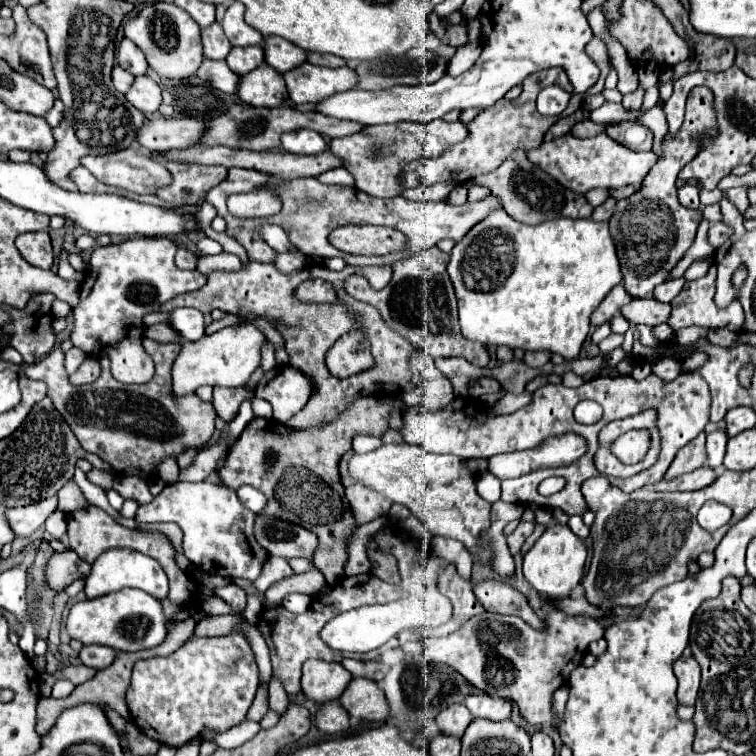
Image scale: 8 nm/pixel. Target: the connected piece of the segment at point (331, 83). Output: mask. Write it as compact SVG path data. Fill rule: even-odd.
M309 62L289 70L283 74L287 82L289 98L295 104L305 102L321 102L321 98L333 96L337 92L345 92L357 86L359 76L355 70L343 66L343 68L321 68L313 66Z

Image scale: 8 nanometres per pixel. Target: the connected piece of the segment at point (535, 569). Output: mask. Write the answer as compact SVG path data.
M553 522L547 526L543 536L533 544L533 548L525 554L523 574L537 592L553 598L565 598L569 596L571 588L581 580L585 568L585 556L587 556L587 548L581 542L581 538L577 538L569 526Z

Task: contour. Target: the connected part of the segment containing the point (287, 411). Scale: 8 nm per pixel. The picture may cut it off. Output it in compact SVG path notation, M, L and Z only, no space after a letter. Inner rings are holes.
M277 366L265 372L255 388L255 396L267 400L273 406L273 418L285 424L303 408L303 402L307 402L311 390L301 372L289 366Z

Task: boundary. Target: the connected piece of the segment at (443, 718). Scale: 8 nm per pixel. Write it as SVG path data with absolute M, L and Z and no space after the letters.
M453 704L445 710L441 710L441 714L437 714L437 726L443 734L449 734L449 736L457 736L461 738L463 732L467 730L469 722L473 720L471 712L465 708L465 704Z

